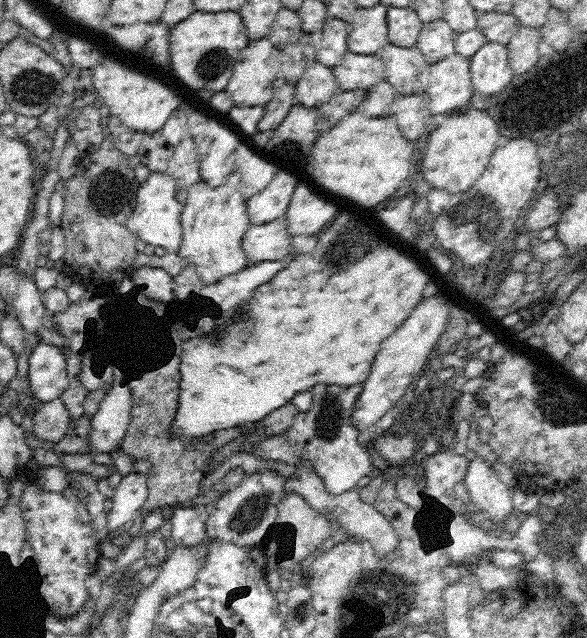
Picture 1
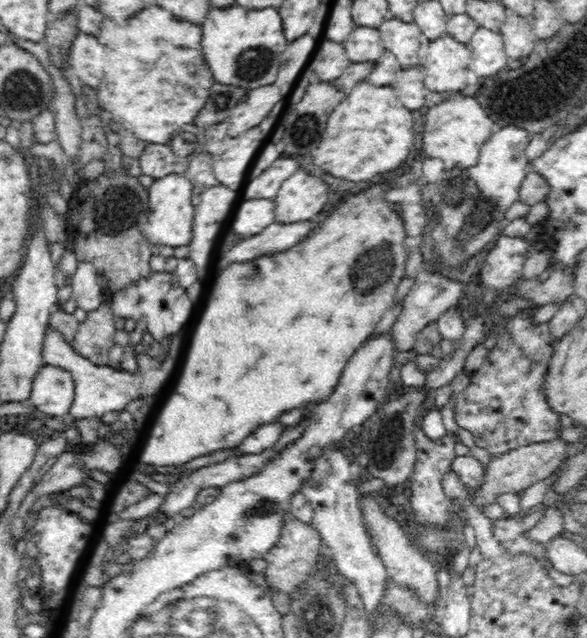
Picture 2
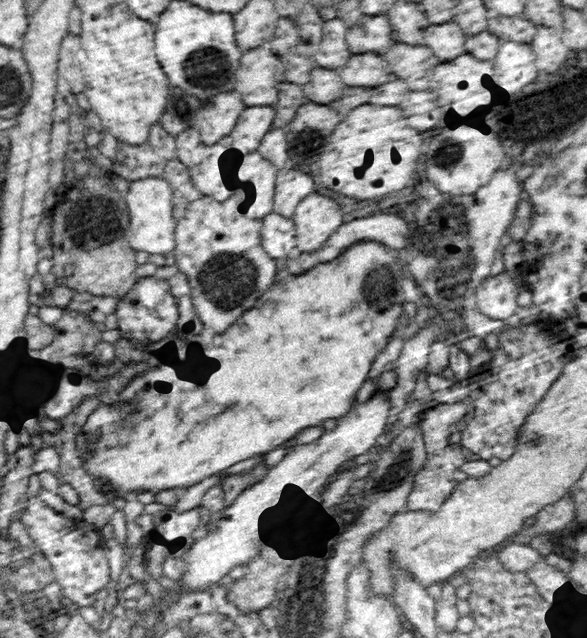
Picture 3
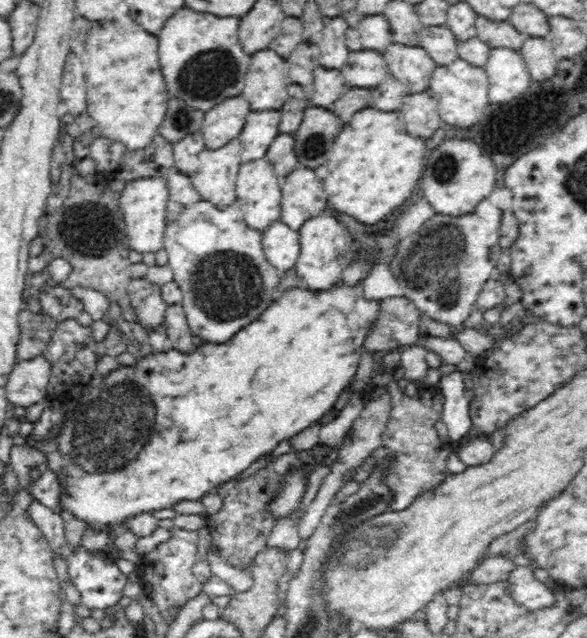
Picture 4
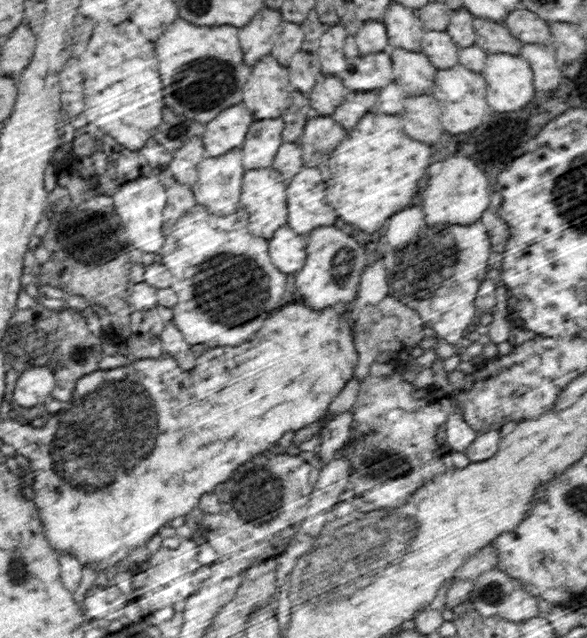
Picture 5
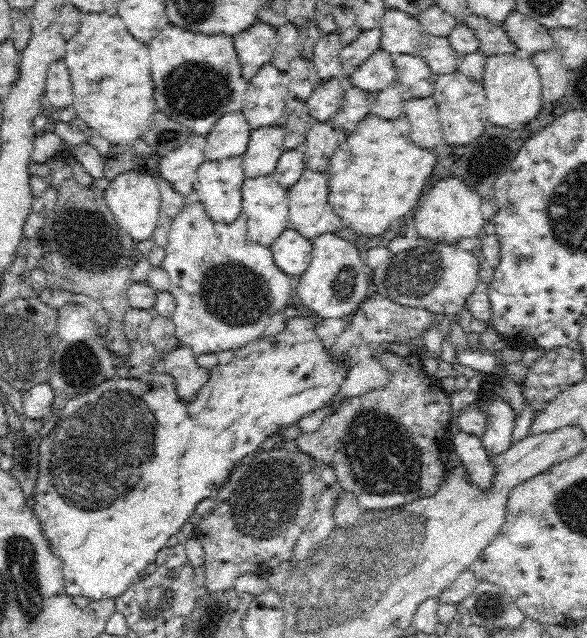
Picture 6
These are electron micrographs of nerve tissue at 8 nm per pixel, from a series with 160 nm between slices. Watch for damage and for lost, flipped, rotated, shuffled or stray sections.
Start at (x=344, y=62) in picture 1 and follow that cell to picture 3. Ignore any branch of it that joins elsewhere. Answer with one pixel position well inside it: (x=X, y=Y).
(x=366, y=70)

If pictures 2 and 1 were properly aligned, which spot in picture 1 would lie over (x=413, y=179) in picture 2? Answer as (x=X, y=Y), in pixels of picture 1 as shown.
(x=404, y=223)

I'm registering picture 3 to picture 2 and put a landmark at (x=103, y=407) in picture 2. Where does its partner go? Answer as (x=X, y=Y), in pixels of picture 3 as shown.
(x=86, y=400)

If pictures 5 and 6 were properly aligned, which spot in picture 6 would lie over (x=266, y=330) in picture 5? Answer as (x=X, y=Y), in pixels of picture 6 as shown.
(x=270, y=328)

